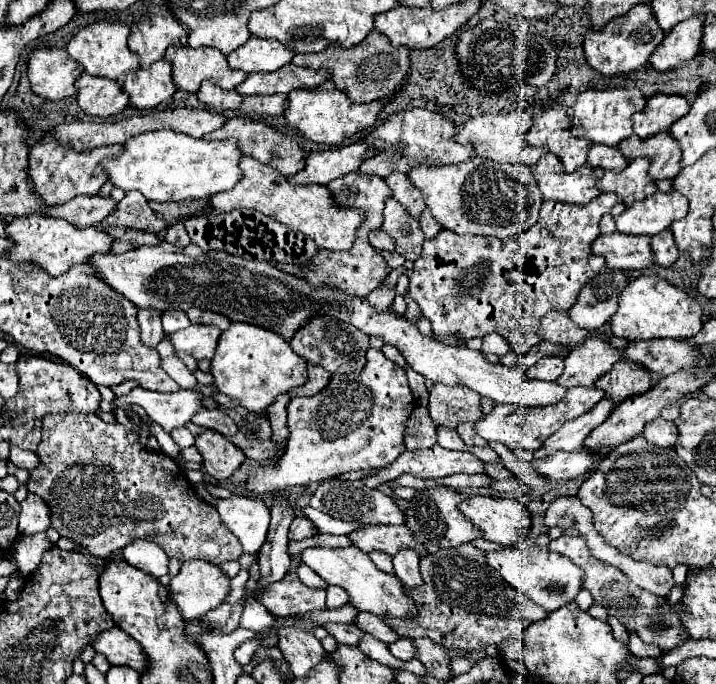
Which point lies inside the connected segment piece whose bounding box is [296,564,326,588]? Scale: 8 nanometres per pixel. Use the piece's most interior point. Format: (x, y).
(304, 573)

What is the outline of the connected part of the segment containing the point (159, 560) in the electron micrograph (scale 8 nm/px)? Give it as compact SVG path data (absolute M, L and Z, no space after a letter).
M150 540L130 542L128 546L124 546L122 554L128 564L144 570L154 578L160 578L168 572L168 556L160 546L156 546L156 542Z

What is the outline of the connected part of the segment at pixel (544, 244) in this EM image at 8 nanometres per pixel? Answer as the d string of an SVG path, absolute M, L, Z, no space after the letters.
M600 194L588 206L564 206L562 202L548 202L540 208L538 222L516 234L516 238L492 238L492 236L460 236L450 230L442 230L436 238L426 240L420 258L414 262L410 274L410 296L420 304L422 314L434 324L436 338L484 338L490 332L504 336L510 348L524 356L532 346L542 342L538 338L538 322L550 310L568 310L580 288L592 280L604 266L602 256L590 252L590 244L598 238L598 222L604 212L610 212L617 203L623 203L616 194Z

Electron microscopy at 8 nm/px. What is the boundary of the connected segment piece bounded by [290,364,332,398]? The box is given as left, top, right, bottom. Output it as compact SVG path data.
M308 364L308 372L310 372L308 382L302 388L294 388L290 392L292 398L296 398L296 396L314 396L320 390L324 390L324 386L328 386L328 382L332 378L332 374L328 374L324 368L316 366L316 364Z

